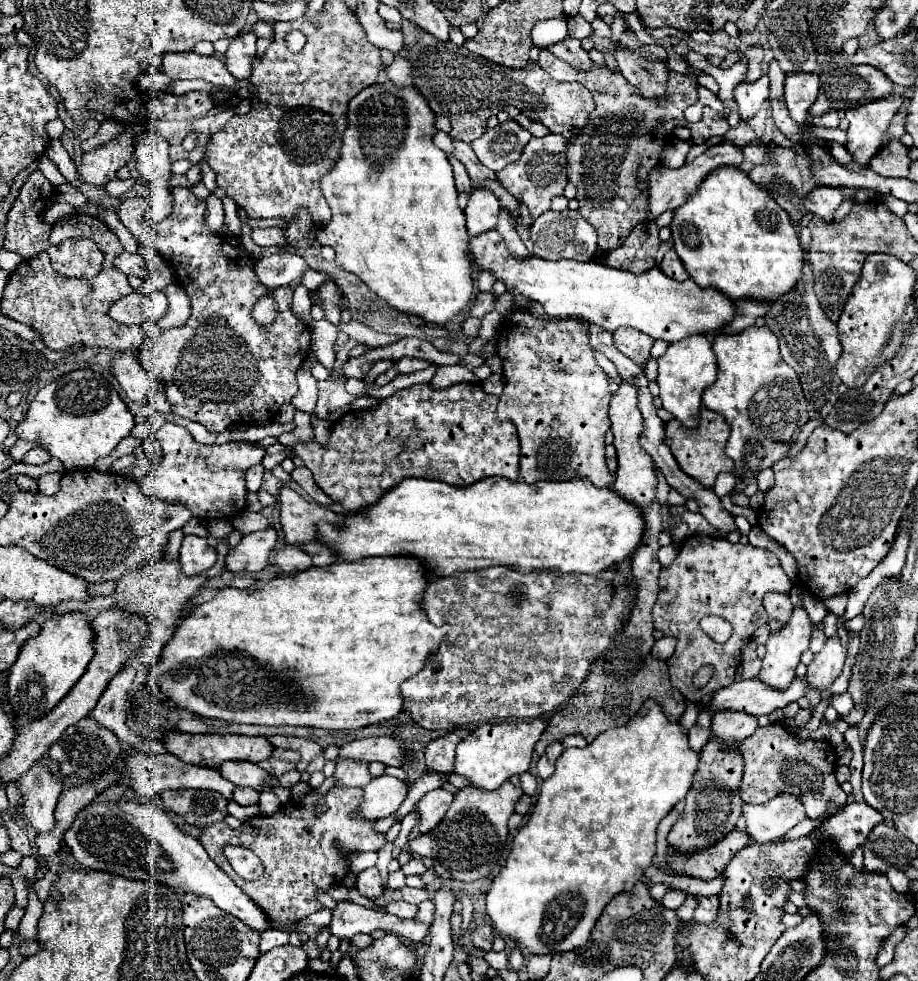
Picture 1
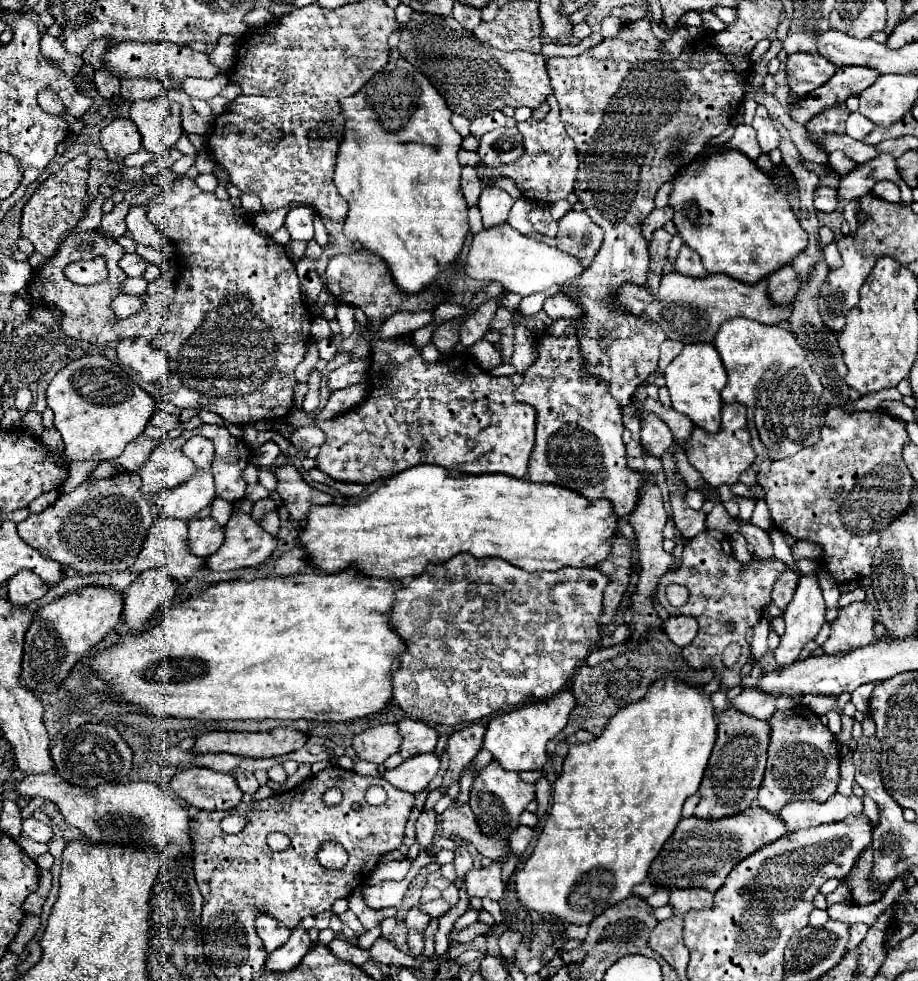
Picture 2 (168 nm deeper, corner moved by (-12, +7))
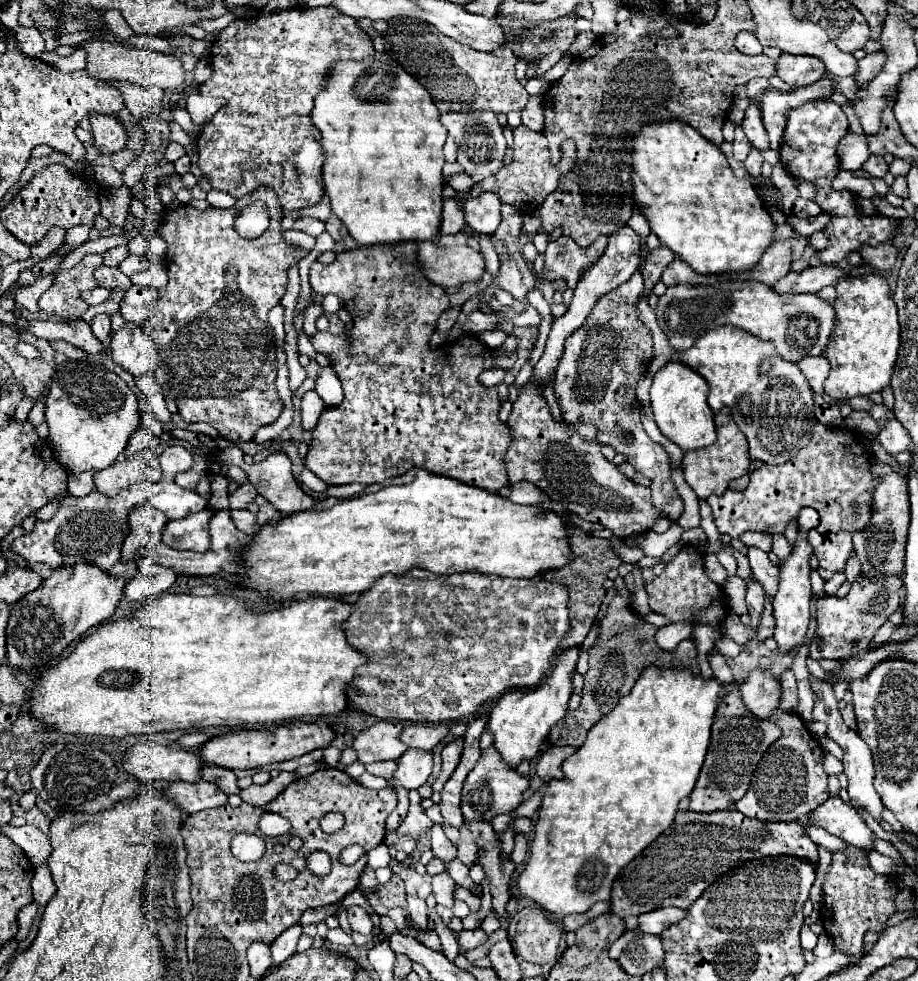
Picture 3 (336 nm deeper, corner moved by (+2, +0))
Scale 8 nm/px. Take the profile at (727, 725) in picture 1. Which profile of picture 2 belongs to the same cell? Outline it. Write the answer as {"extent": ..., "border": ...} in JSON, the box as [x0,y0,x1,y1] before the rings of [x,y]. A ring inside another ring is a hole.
{"extent":[732,685,776,721],"border":[[[752,685],[752,687],[744,687],[742,693],[732,701],[732,705],[746,715],[766,721],[776,711],[774,701],[776,701],[776,697],[768,697],[768,693],[760,693],[760,689],[756,689],[756,685]]]}

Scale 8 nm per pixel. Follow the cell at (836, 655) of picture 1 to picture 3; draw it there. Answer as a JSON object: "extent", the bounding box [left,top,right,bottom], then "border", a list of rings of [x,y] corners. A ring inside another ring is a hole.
{"extent":[810,578,902,660],"border":[[[858,578],[848,596],[824,596],[818,600],[818,628],[810,644],[810,656],[818,658],[832,658],[838,660],[842,656],[850,656],[852,652],[862,652],[872,642],[876,630],[894,614],[902,602],[902,580],[882,580],[872,582],[866,578]]]}

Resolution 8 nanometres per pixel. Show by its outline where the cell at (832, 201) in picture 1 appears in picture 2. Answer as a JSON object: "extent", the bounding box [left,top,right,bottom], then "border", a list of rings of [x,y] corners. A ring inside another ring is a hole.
{"extent":[814,187,838,213],"border":[[[818,187],[814,191],[814,207],[816,207],[816,211],[824,211],[824,213],[836,211],[836,207],[838,207],[836,189],[832,189],[832,187]]]}

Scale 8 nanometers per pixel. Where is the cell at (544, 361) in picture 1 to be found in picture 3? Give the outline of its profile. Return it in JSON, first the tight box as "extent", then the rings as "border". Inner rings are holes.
{"extent":[506,378,660,538],"border":[[[530,378],[528,384],[520,388],[508,424],[514,430],[514,442],[506,452],[510,484],[532,482],[542,488],[550,500],[560,502],[564,510],[610,528],[618,538],[632,536],[634,532],[648,532],[652,520],[660,516],[650,500],[650,488],[632,482],[616,464],[602,456],[600,444],[596,442],[597,428],[554,420],[542,396],[542,384],[536,378]]]}

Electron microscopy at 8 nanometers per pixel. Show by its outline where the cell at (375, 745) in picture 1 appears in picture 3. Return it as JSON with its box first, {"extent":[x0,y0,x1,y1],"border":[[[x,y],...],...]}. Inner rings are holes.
{"extent":[400,724,450,750],"border":[[[410,724],[402,730],[400,740],[408,748],[416,750],[432,750],[446,734],[450,726],[448,724],[434,724],[434,726],[424,726],[424,724]]]}

